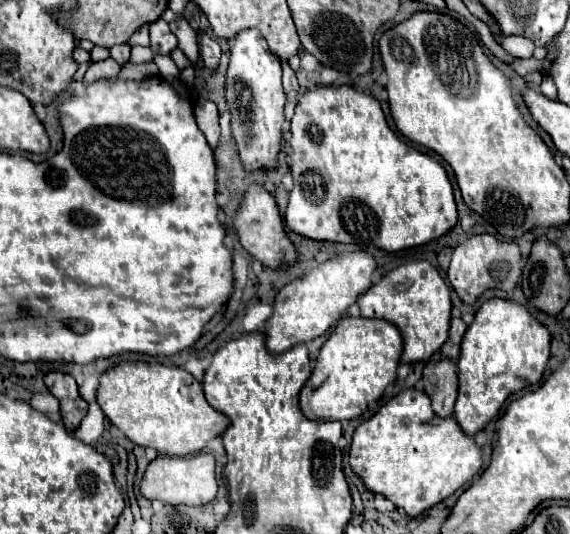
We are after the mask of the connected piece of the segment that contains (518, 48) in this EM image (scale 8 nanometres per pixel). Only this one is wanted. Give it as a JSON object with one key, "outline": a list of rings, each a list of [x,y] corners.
{"outline":[[[519,35],[501,37],[501,47],[513,57],[521,57],[521,59],[531,59],[533,57],[533,41],[525,39],[525,37],[519,37]]]}

